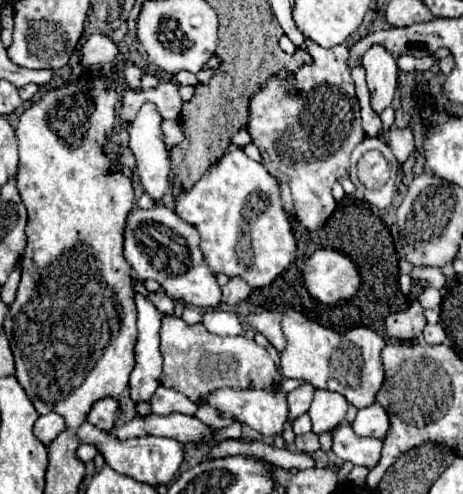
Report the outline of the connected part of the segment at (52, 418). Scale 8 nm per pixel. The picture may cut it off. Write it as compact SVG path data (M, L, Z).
M57 413L39 415L37 421L35 421L35 425L33 425L33 433L37 435L37 439L39 439L45 447L49 447L51 441L53 441L55 437L59 437L63 431L65 431L65 421L63 421L63 417L57 415Z

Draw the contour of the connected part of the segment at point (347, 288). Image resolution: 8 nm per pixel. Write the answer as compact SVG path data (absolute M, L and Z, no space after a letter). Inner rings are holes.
M333 249L315 251L305 263L303 277L307 291L327 305L353 297L361 283L351 259Z

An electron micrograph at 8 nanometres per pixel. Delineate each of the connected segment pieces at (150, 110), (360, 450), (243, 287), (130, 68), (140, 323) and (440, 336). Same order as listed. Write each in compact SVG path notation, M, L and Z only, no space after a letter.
M145 103L139 109L137 117L133 119L131 129L129 129L129 147L137 159L137 173L139 173L139 179L141 179L145 193L149 193L149 197L155 203L159 203L161 197L165 195L165 191L169 189L171 165L169 165L169 149L165 147L165 141L161 135L161 117L159 117L153 103Z
M339 425L333 429L333 453L343 461L373 469L381 459L381 441L357 437L351 425Z
M235 277L235 279L231 279L225 287L221 287L221 293L223 293L221 303L229 305L229 307L235 307L235 305L239 305L241 301L245 301L245 299L249 297L251 287L249 287L243 279Z
M119 63L119 65L123 65L125 81L131 85L131 89L133 89L133 91L143 91L143 87L141 87L143 71L141 71L141 69L137 69L137 67L135 67L135 65L131 65L131 63Z
M135 293L135 303L137 303L137 329L139 329L139 339L135 345L135 367L131 371L129 379L129 391L131 399L135 403L139 401L149 401L155 389L159 387L159 377L161 377L161 365L163 357L159 351L159 327L161 315L153 303L147 301L147 297Z
M427 325L423 329L423 337L425 337L425 343L429 343L429 345L445 343L445 331L441 325Z

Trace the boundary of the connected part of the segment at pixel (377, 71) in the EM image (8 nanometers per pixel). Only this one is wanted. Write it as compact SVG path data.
M373 45L363 55L363 67L367 71L367 85L371 91L371 107L381 115L391 107L397 89L397 65L395 57L381 45Z

